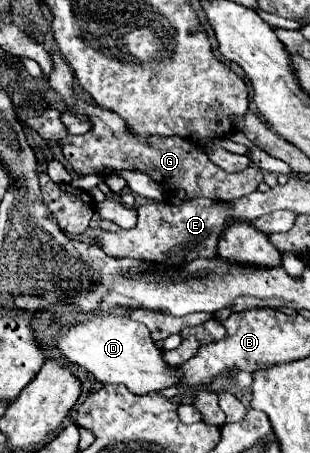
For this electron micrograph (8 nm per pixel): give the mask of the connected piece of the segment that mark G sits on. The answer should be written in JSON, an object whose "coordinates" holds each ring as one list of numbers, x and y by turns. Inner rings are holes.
{"coordinates":[[57,54,51,56,55,60,55,70,49,76,49,86,61,94,63,102,71,112,75,112,75,108,81,108,81,112,91,120,91,130,87,134,65,136,59,140,59,148,75,174,81,176,95,172,107,176,117,170,137,170,151,176,157,184,163,186,167,194,183,190,187,198,205,196,213,200,233,200,257,190,257,186,261,184,263,174,253,164,247,170,231,174,213,164,201,148,195,148,195,144,185,144,183,140,135,140,133,136,127,136,127,132,123,132,123,120,119,120,119,116,107,112,105,108,97,108,95,104,85,102,75,94,71,68]]}

